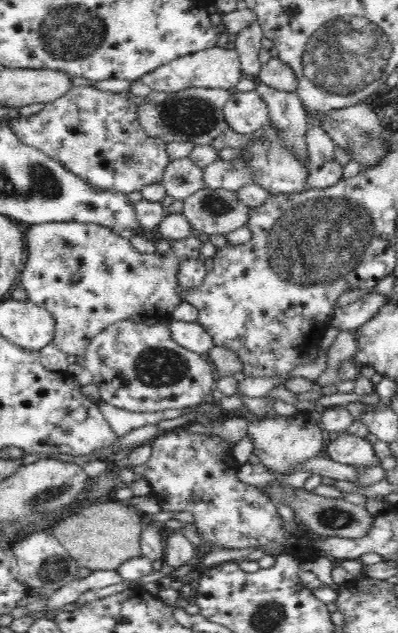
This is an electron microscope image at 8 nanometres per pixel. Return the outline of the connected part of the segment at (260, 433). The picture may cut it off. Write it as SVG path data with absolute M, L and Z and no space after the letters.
M301 411L286 417L271 415L250 421L248 434L253 437L254 453L259 456L262 464L267 466L268 470L275 470L281 474L295 472L295 466L299 462L324 453L327 442L326 431L319 423L317 414Z

